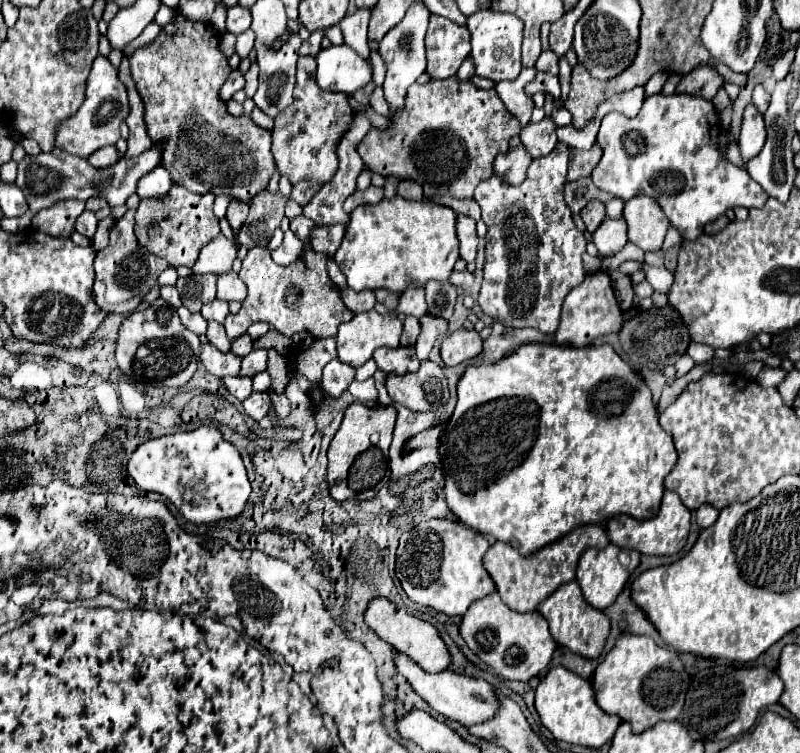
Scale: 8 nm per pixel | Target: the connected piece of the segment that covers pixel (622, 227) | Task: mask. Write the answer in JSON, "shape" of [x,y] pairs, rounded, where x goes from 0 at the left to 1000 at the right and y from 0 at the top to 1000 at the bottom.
{"shape":[[[759,290],[744,308],[741,321],[749,332],[749,340],[771,337],[784,321],[784,295],[781,290]]]}

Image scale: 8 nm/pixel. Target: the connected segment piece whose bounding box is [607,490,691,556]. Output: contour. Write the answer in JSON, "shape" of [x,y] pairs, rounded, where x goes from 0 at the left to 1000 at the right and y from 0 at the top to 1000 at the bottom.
{"shape":[[[834,651],[829,659],[829,667],[826,667],[826,677],[819,688],[796,691],[789,685],[781,685],[781,683],[766,685],[759,693],[759,712],[761,712],[764,722],[769,722],[774,728],[796,730],[796,733],[811,736],[811,738],[836,738],[836,736],[846,736],[856,725],[861,699],[864,699],[864,680],[854,672],[854,667],[846,661],[846,656]]]}

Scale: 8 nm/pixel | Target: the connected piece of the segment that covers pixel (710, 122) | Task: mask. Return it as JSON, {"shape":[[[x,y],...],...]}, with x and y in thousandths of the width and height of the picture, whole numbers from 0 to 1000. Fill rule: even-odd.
{"shape":[[[861,125],[811,127],[806,130],[804,143],[794,157],[784,157],[774,149],[761,149],[754,157],[746,178],[746,191],[751,194],[754,207],[749,218],[741,223],[739,231],[741,244],[779,266],[786,266],[799,258],[821,263],[839,300],[851,305],[854,319],[869,319],[871,313],[876,313],[881,297],[904,287],[909,276],[919,276],[919,274],[931,274],[936,279],[954,276],[961,263],[956,252],[934,231],[931,223],[921,223],[911,218],[906,210],[901,210],[896,194],[899,178],[901,178],[899,151],[894,149],[889,135]]]}

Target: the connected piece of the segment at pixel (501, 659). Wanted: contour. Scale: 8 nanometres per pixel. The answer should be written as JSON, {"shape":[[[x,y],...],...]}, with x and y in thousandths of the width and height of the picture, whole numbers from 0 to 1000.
{"shape":[[[621,786],[601,797],[594,797],[586,805],[574,831],[574,842],[584,853],[584,858],[596,869],[596,874],[611,882],[619,895],[634,903],[651,903],[651,906],[659,906],[661,900],[671,898],[689,879],[689,871],[696,861],[694,850],[686,842],[681,821],[671,810],[649,815],[639,810],[624,794]]]}

